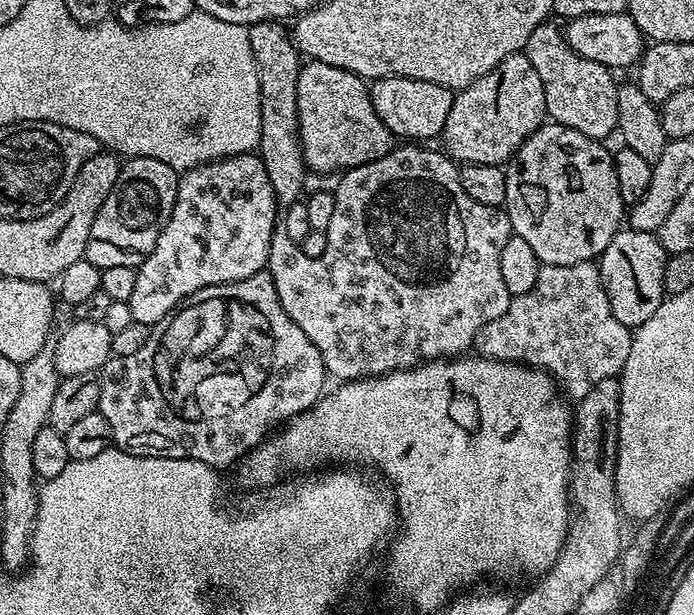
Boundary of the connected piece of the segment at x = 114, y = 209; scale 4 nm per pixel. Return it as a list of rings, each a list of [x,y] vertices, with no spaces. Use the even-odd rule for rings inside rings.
[[[134,156],[125,159],[114,190],[106,194],[106,202],[102,202],[102,210],[98,210],[94,226],[90,226],[90,238],[84,251],[87,260],[101,270],[110,266],[139,266],[150,250],[154,250],[154,242],[158,242],[158,234],[174,210],[179,185],[177,172],[166,166],[166,162],[158,162],[158,158]]]

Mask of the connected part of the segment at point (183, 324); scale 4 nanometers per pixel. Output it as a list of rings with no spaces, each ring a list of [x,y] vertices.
[[[267,270],[258,274],[250,274],[250,278],[242,278],[238,282],[226,282],[218,286],[206,286],[194,294],[190,294],[177,308],[170,310],[166,318],[151,325],[152,333],[146,338],[146,346],[138,350],[138,354],[113,356],[105,362],[98,375],[100,378],[100,407],[98,411],[106,422],[110,422],[112,442],[117,448],[135,456],[161,456],[162,458],[182,458],[183,460],[197,460],[206,462],[206,466],[217,470],[225,470],[232,463],[243,461],[252,449],[263,444],[273,430],[292,420],[299,412],[313,408],[326,391],[324,380],[329,379],[328,371],[324,368],[322,354],[318,354],[318,346],[306,338],[306,334],[282,310],[282,302],[278,302],[278,290],[274,290],[274,282]]]

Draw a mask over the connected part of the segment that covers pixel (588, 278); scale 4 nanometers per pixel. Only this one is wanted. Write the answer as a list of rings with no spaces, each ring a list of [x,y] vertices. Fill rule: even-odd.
[[[578,262],[574,266],[546,264],[541,267],[538,282],[534,282],[531,290],[514,296],[510,306],[506,306],[506,314],[501,314],[499,318],[494,318],[494,322],[478,330],[474,348],[487,360],[508,360],[512,364],[527,364],[530,368],[547,372],[565,397],[577,401],[590,394],[590,390],[604,378],[619,377],[630,355],[632,338],[633,333],[622,326],[622,322],[614,318],[614,310],[610,310],[610,298],[606,298],[600,269],[595,263]]]

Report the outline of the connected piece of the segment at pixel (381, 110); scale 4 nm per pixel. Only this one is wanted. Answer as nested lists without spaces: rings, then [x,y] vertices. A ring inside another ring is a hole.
[[[387,76],[371,81],[370,91],[374,110],[378,118],[382,118],[384,125],[392,131],[393,137],[403,138],[408,142],[432,142],[435,136],[437,139],[443,133],[446,117],[450,115],[453,89],[414,78]]]

